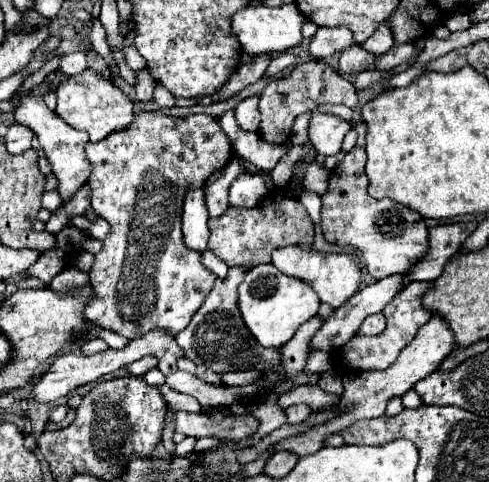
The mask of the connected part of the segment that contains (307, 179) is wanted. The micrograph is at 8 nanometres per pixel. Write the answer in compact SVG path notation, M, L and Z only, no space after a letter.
M310 163L304 166L304 184L303 188L306 188L314 193L322 195L324 191L328 190L328 179L330 178L330 171L321 166L320 164Z

